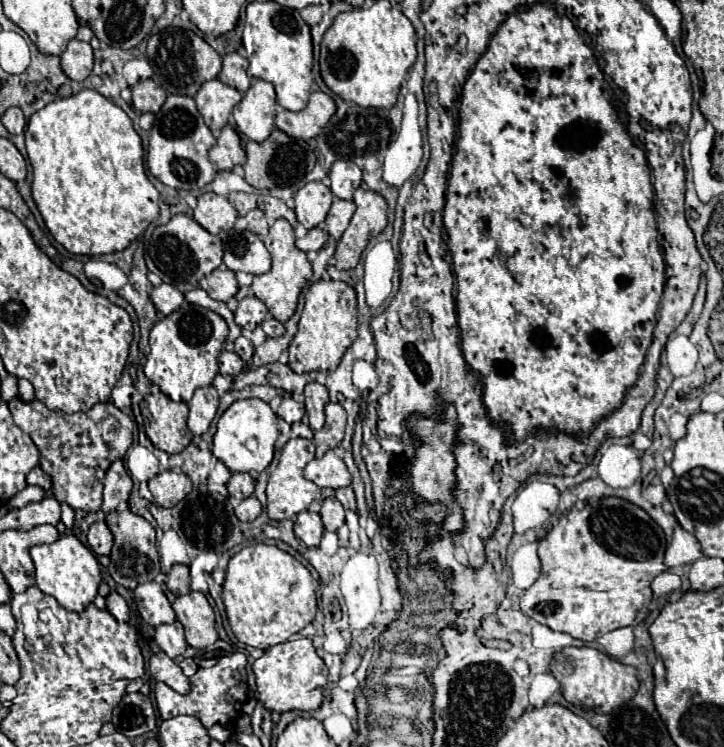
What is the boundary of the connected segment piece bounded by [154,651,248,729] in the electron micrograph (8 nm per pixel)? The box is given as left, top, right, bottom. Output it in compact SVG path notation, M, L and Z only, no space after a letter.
M230 653L222 657L214 667L198 669L190 677L190 691L186 695L176 693L166 683L156 683L154 699L162 719L172 719L176 715L194 715L198 717L206 729L220 723L224 727L234 725L234 721L242 713L242 705L248 699L248 681L246 681L246 655L244 653Z

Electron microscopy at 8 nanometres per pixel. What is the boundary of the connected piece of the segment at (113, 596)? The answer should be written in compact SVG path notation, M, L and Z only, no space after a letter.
M112 591L112 593L106 597L106 603L108 603L108 611L110 611L118 621L128 621L128 605L126 605L126 601L124 601L116 591Z

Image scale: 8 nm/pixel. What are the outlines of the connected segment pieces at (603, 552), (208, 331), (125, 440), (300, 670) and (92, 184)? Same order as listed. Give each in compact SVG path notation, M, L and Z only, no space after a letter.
M606 497L596 507L586 505L580 511L568 511L552 525L548 535L540 539L538 557L542 561L542 575L520 597L520 609L552 631L570 633L582 641L594 641L612 629L628 625L634 627L648 615L648 605L652 601L652 579L666 571L664 551L664 531L646 511L624 499Z
M184 303L174 313L160 319L150 331L150 355L144 363L146 377L172 401L188 403L198 387L206 387L218 375L218 357L228 335L226 321L200 305Z
M18 397L12 399L8 403L8 409L12 413L14 423L26 433L30 435L30 439L34 441L34 445L38 447L40 453L40 467L42 471L50 477L52 481L52 495L62 501L68 503L74 511L82 509L86 513L96 513L100 511L102 505L102 487L104 487L104 475L108 471L108 467L116 461L122 459L128 451L128 447L132 445L132 421L128 415L124 415L114 403L100 403L96 407L92 407L86 413L62 413L62 411L52 411L48 407L44 407L44 403L40 401L32 401L32 403L24 403Z
M294 639L278 643L264 651L262 657L258 657L252 665L254 677L256 677L256 689L258 689L258 701L270 709L270 711L290 711L290 709L318 709L322 703L322 693L326 687L326 675L328 669L324 661L316 655L316 649L310 639Z
M82 89L70 97L64 97L64 99L56 99L48 105L44 105L42 109L38 109L30 119L28 119L28 125L26 125L26 153L28 153L28 159L30 159L30 165L32 165L32 173L34 173L34 179L32 179L32 197L38 205L38 211L48 227L48 231L52 233L52 237L64 245L70 253L76 253L76 255L104 255L104 253L114 253L114 251L122 251L126 249L138 235L142 235L146 231L146 227L158 219L158 199L160 199L160 193L158 189L150 183L150 179L146 177L146 171L144 171L144 149L142 149L142 139L140 135L134 131L132 127L132 121L130 117L110 99L102 97L98 91L94 89Z

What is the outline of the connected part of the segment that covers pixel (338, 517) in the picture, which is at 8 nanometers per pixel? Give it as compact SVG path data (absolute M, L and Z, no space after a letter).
M336 497L324 499L322 509L320 509L320 517L324 521L326 531L336 531L344 523L344 507L342 507L342 503Z

